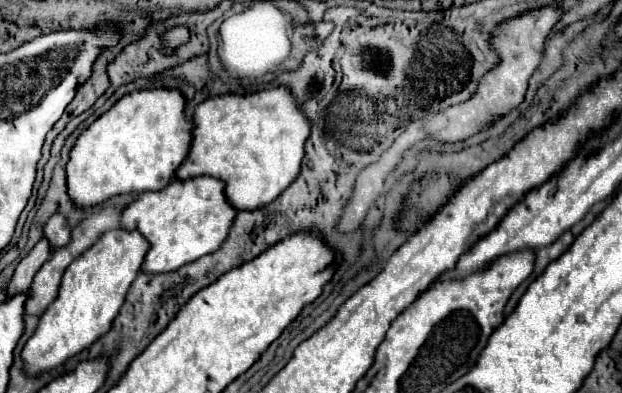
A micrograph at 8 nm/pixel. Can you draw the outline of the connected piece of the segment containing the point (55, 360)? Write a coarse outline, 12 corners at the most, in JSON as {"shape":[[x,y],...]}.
{"shape":[[115,228],[63,274],[21,352],[61,366],[111,328],[149,242]]}

